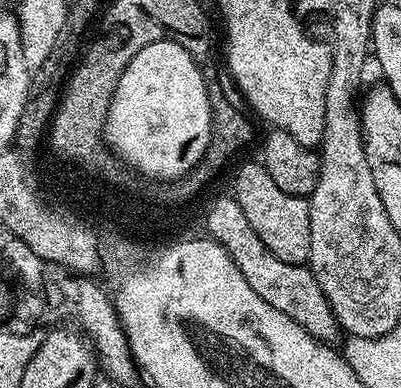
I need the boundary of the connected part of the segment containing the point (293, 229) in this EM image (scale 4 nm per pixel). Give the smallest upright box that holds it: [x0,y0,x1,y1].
[231,162,311,265]

